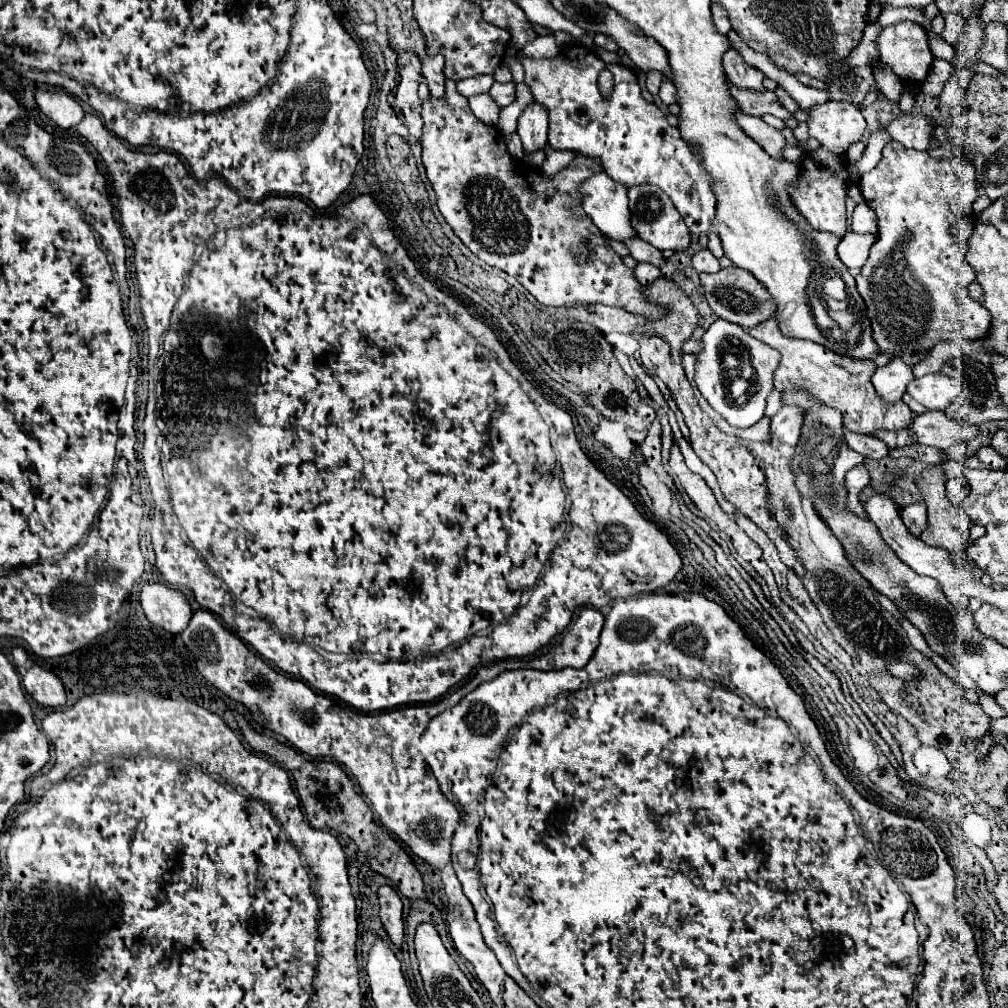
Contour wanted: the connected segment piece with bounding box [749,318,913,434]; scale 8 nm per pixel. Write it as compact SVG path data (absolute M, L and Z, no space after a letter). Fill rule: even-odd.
M769 318L767 322L759 324L757 328L751 328L749 334L763 344L775 348L781 352L781 362L775 370L775 388L781 392L797 392L805 390L813 400L819 404L825 404L829 408L835 408L843 414L843 426L851 432L859 434L871 434L873 430L887 428L887 430L899 430L899 428L909 428L913 420L913 412L905 402L895 402L895 404L885 404L877 400L877 394L871 384L871 376L875 372L875 362L873 360L859 360L859 358L849 358L835 354L833 350L817 344L817 342L805 342L797 338L787 338L781 334L777 320Z

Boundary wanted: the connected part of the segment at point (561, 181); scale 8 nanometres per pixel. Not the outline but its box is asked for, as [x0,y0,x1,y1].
[423,80,665,320]

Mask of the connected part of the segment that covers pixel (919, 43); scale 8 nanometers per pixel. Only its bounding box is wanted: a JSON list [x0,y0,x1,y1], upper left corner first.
[877,22,933,82]

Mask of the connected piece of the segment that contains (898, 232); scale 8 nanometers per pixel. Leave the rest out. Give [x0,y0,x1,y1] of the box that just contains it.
[857,142,991,356]

